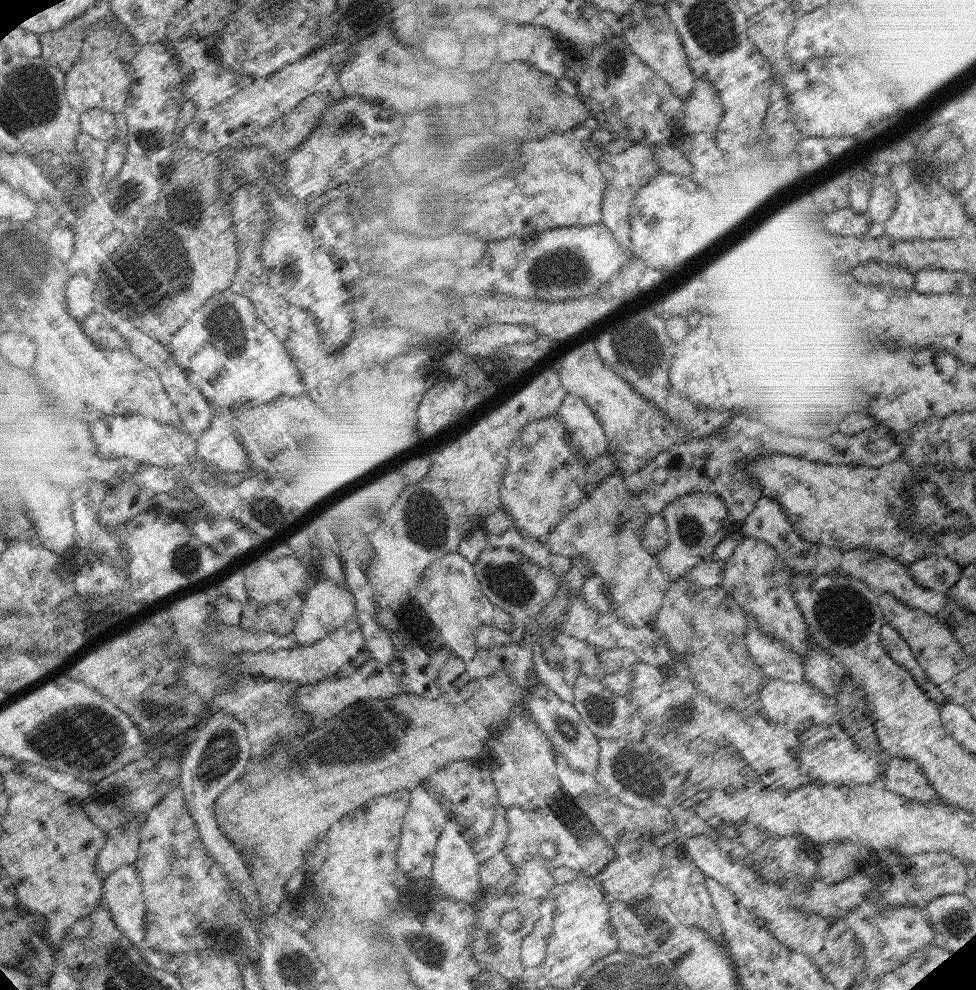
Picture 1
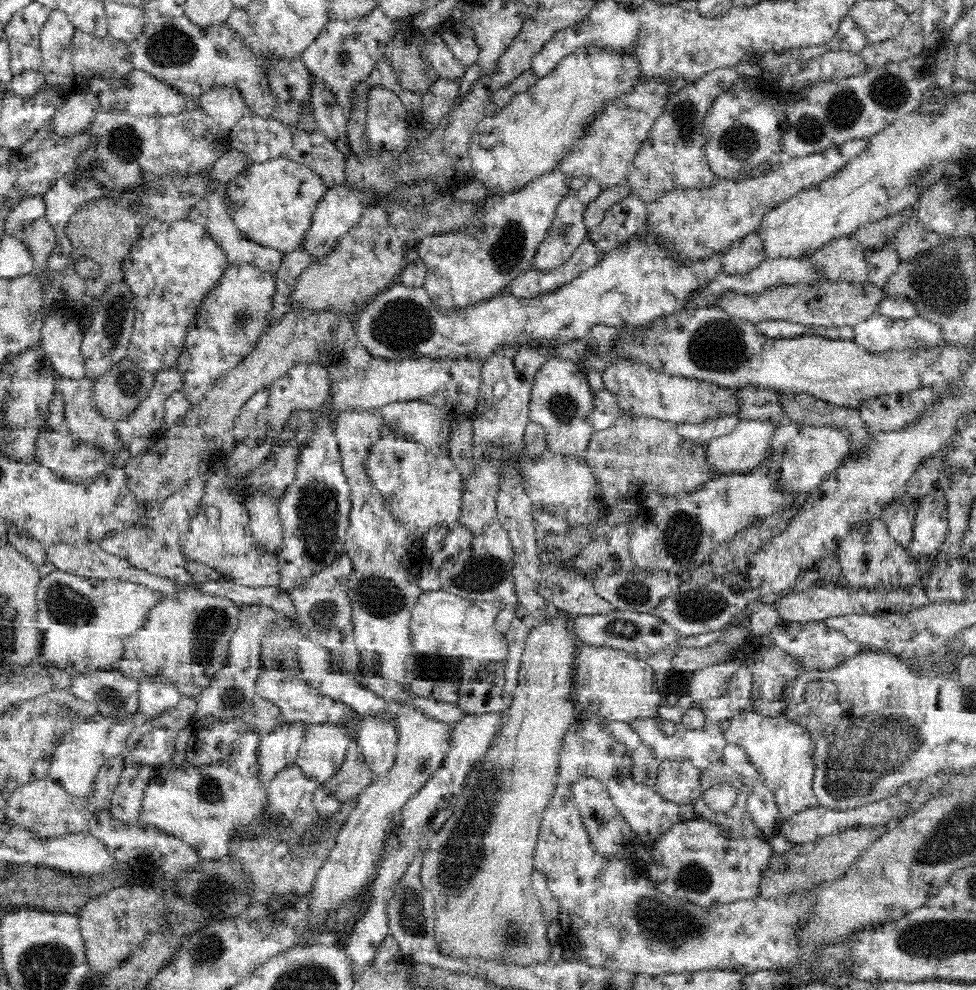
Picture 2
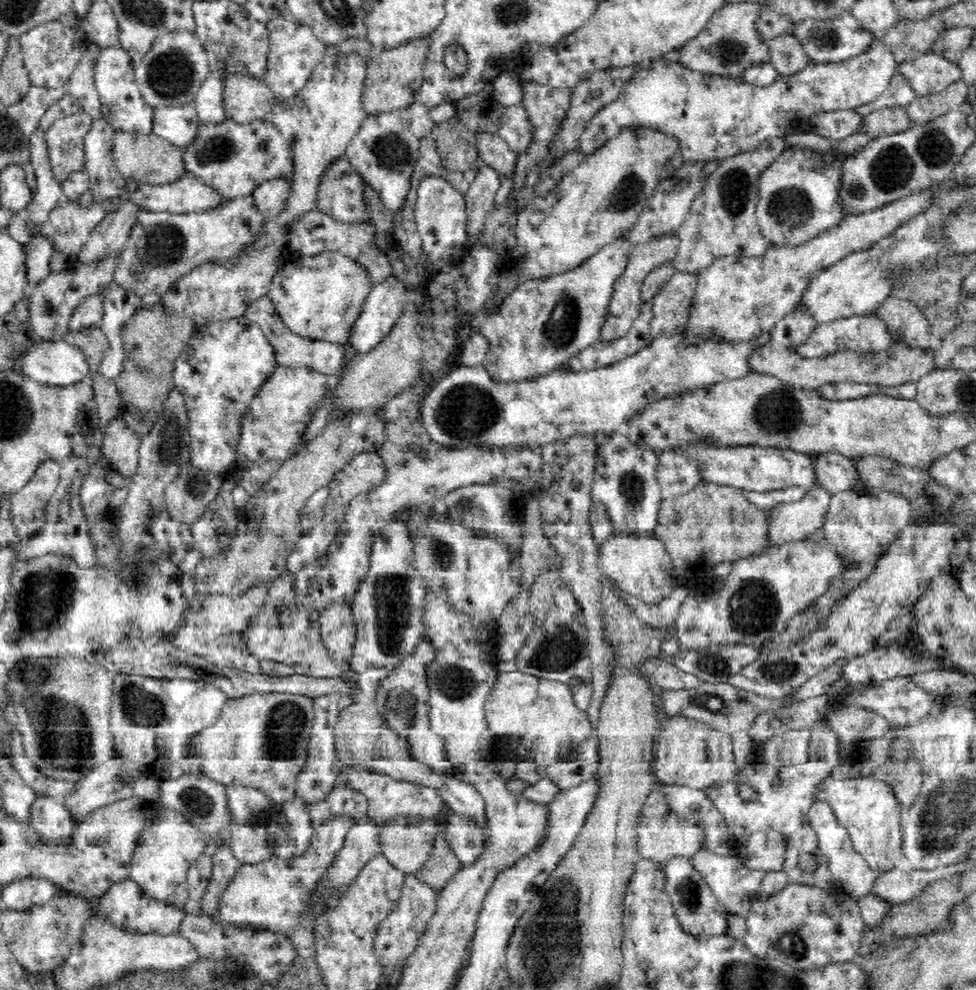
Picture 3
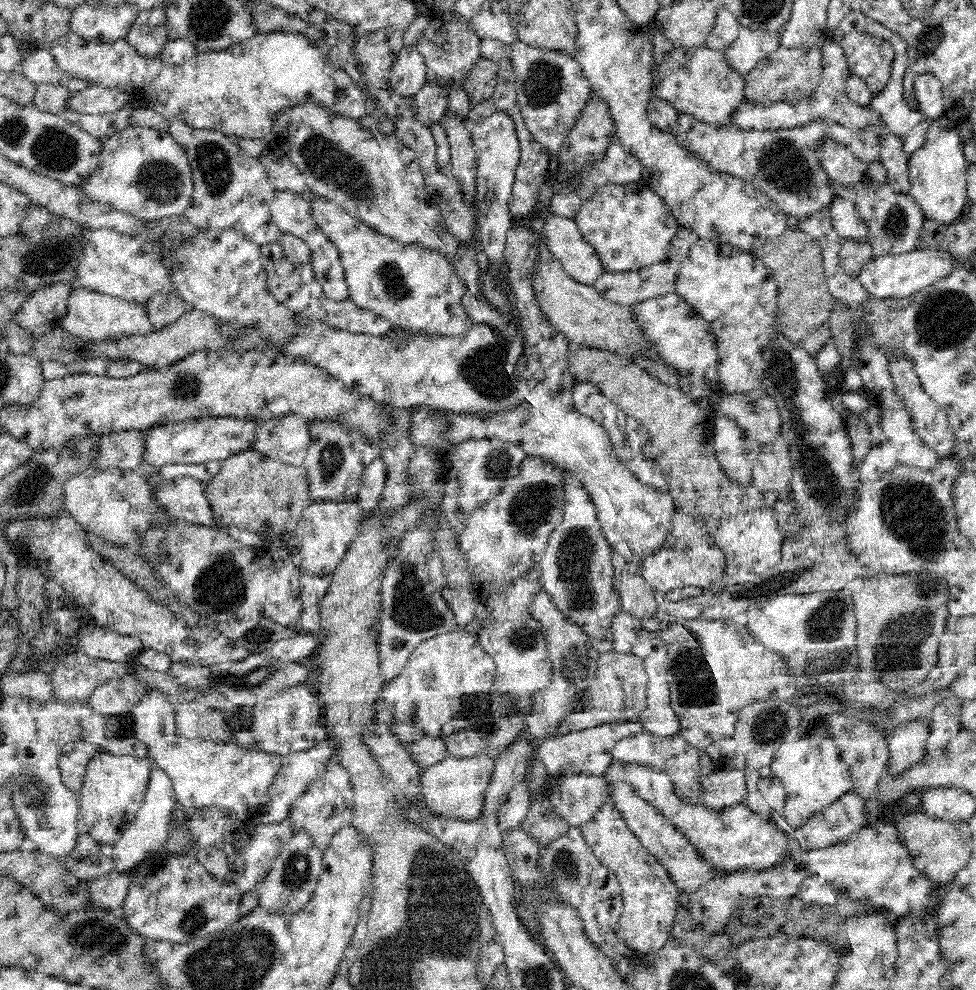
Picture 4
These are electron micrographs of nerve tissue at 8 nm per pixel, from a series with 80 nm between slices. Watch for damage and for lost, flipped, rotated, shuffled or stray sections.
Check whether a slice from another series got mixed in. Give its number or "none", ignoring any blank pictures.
none

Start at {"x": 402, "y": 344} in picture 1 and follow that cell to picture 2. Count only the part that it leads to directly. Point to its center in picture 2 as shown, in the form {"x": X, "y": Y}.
{"x": 157, "y": 551}

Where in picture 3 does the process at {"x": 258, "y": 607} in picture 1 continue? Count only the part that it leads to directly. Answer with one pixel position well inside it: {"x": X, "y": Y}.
{"x": 441, "y": 864}

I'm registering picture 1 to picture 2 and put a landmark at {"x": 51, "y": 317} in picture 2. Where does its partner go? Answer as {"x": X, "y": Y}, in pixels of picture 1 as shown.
{"x": 425, "y": 115}

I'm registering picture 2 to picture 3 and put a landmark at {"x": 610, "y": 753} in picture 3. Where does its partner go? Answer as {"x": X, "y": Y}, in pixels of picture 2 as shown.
{"x": 531, "y": 678}

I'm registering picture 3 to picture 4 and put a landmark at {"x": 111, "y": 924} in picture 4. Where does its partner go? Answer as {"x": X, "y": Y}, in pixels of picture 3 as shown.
{"x": 881, "y": 948}

